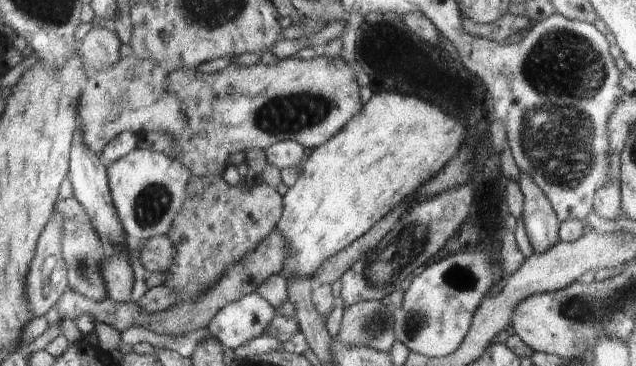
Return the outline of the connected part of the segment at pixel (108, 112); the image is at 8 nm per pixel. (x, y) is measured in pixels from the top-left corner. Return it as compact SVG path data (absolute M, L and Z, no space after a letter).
M125 55L112 66L106 67L100 73L88 78L88 84L85 85L84 93L80 97L80 118L83 123L82 139L84 144L88 146L93 153L98 156L104 151L108 143L115 137L119 136L121 132L130 131L134 134L143 133L144 135L150 131L169 132L176 137L178 141L178 151L173 156L185 165L193 176L207 177L217 176L223 173L223 167L229 159L229 155L233 151L247 151L249 148L257 148L264 150L265 147L271 147L273 144L283 140L293 140L300 143L304 149L319 148L320 145L327 143L349 120L354 118L356 113L362 110L362 104L359 98L360 87L357 84L357 74L359 70L351 64L348 64L341 58L341 55L336 58L326 58L323 56L314 56L308 60L298 60L294 58L285 58L279 60L276 64L271 66L257 63L249 67L229 65L221 73L201 75L195 73L195 67L187 70L184 65L178 63L177 60L162 59L161 61L149 61L138 58L137 56Z

